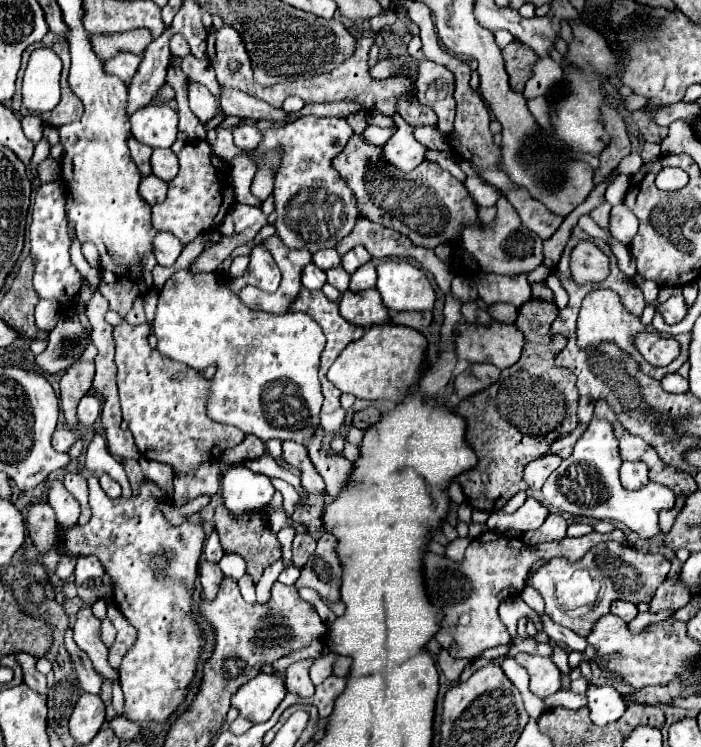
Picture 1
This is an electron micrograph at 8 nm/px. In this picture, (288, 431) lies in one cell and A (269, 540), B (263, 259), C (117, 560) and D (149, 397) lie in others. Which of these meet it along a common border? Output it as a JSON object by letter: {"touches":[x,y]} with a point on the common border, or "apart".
{"A":"apart","B":{"touches":[231,288]},"C":"apart","D":{"touches":[214,419]}}

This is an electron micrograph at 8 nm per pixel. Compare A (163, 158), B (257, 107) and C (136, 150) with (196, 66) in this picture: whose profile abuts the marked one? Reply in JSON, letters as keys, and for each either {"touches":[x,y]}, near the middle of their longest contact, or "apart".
{"A":"apart","B":{"touches":[221,95]},"C":"apart"}

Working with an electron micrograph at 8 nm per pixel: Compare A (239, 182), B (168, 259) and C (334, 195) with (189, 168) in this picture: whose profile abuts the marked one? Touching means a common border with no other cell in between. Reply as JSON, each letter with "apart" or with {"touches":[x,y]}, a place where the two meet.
{"A":{"touches":[231,182]},"B":{"touches":[173,235]},"C":{"touches":[217,155]}}

